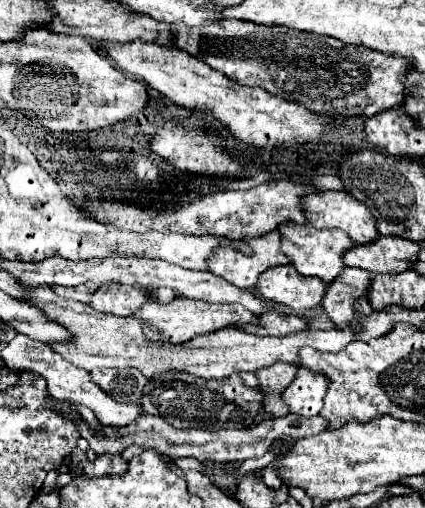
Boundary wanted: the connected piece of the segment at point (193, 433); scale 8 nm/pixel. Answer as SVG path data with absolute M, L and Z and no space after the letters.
M143 415L135 425L129 425L127 429L109 429L105 427L103 431L95 431L87 427L85 423L79 423L81 435L89 441L89 447L95 455L105 455L105 453L121 453L123 447L137 443L141 447L155 447L157 451L169 455L171 459L179 457L193 457L197 461L217 461L217 463L233 463L233 461L245 461L251 457L263 457L263 453L271 447L273 441L279 439L299 439L299 437L309 437L315 433L321 433L323 427L323 417L299 417L299 415L285 415L279 419L269 419L263 423L257 423L255 427L249 429L229 429L229 431L205 431L205 429L175 429L171 427L165 419L159 419L155 415Z

